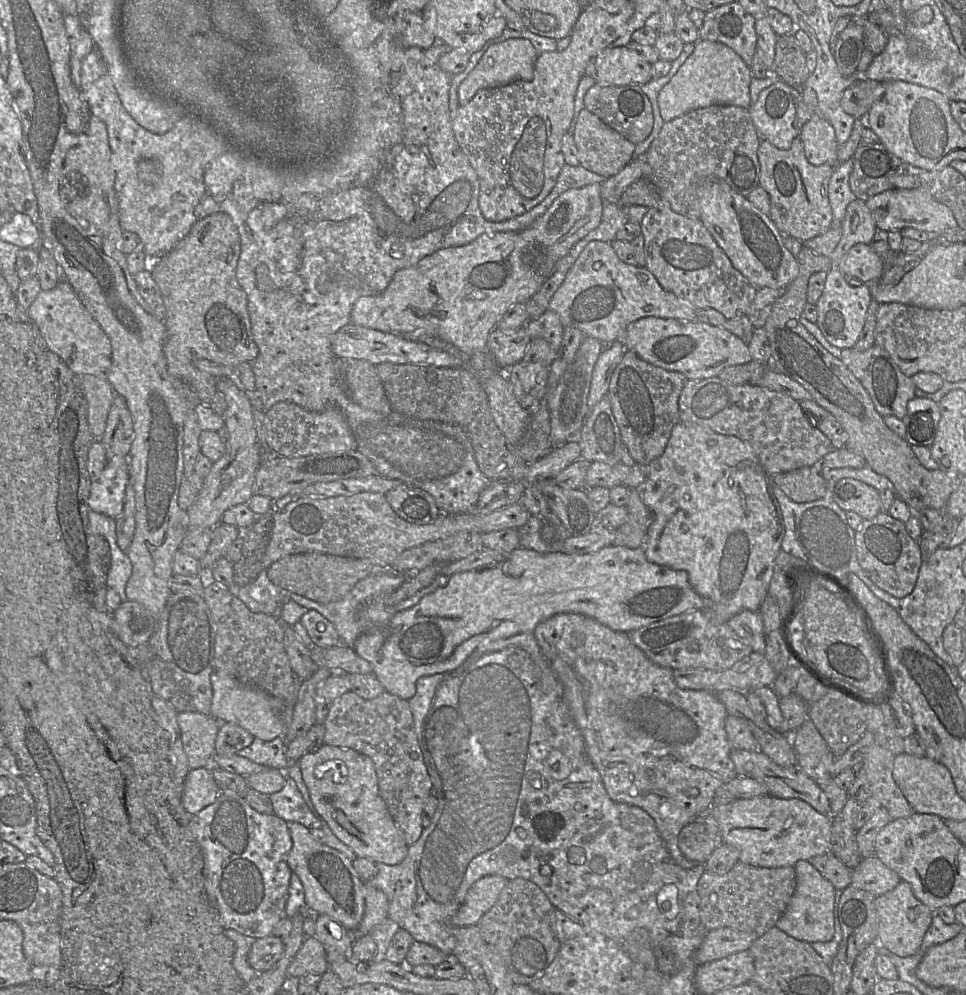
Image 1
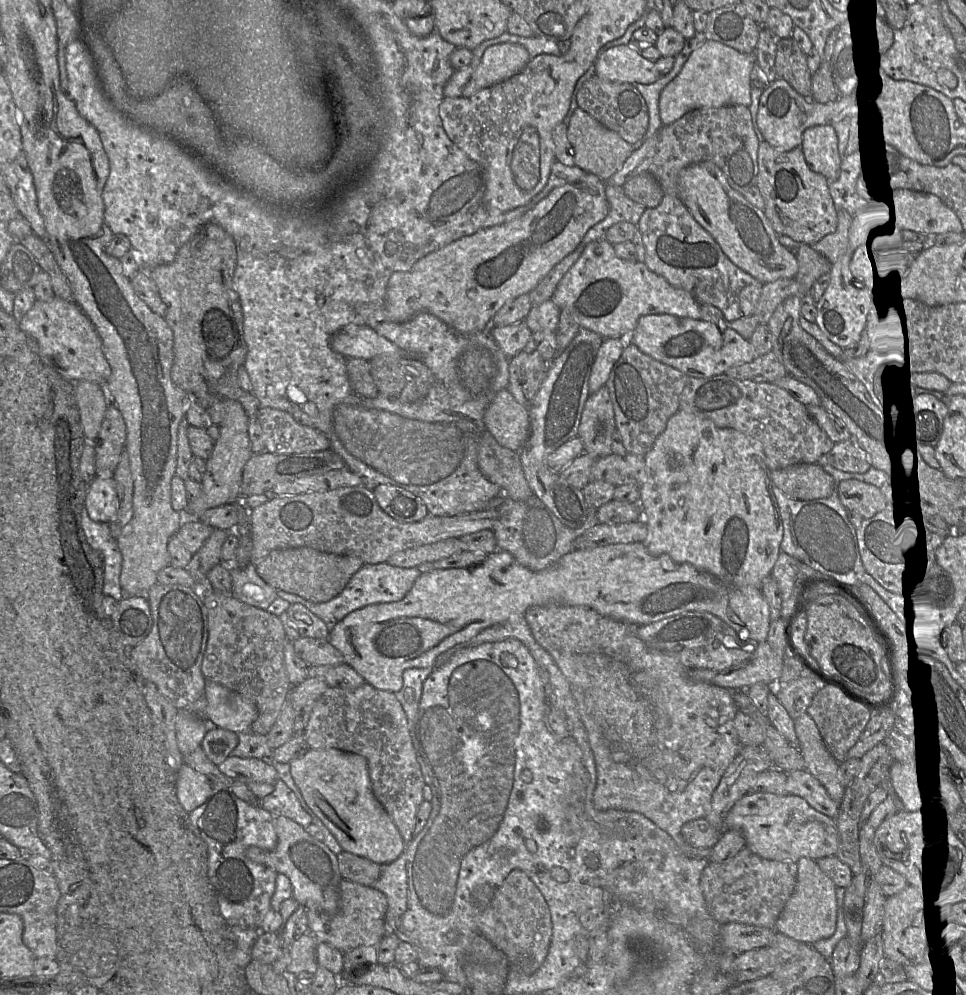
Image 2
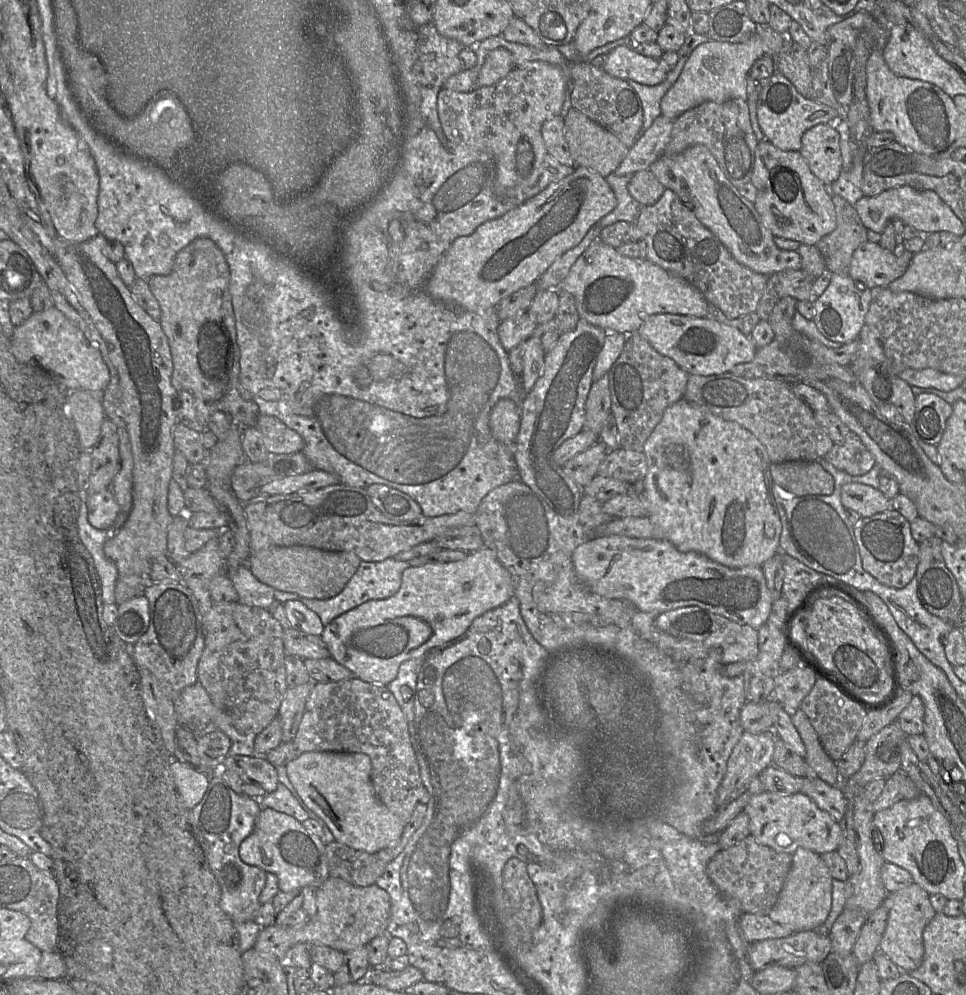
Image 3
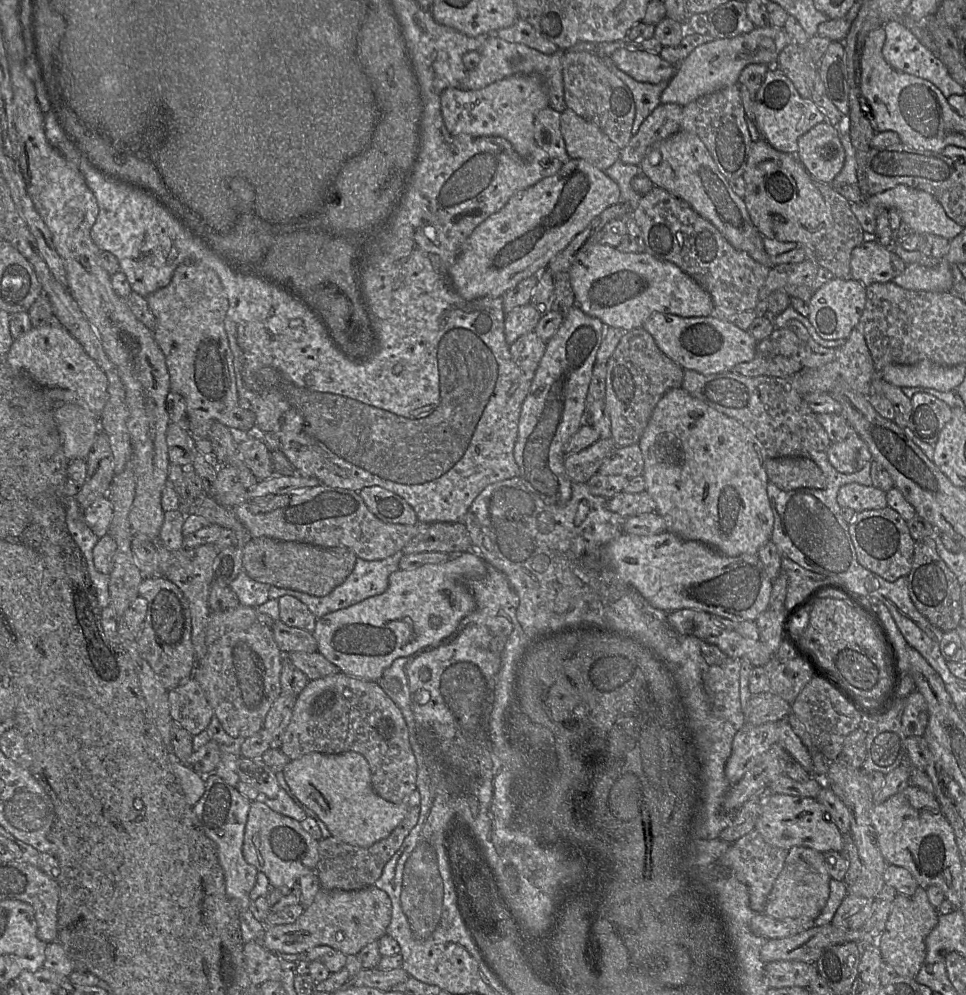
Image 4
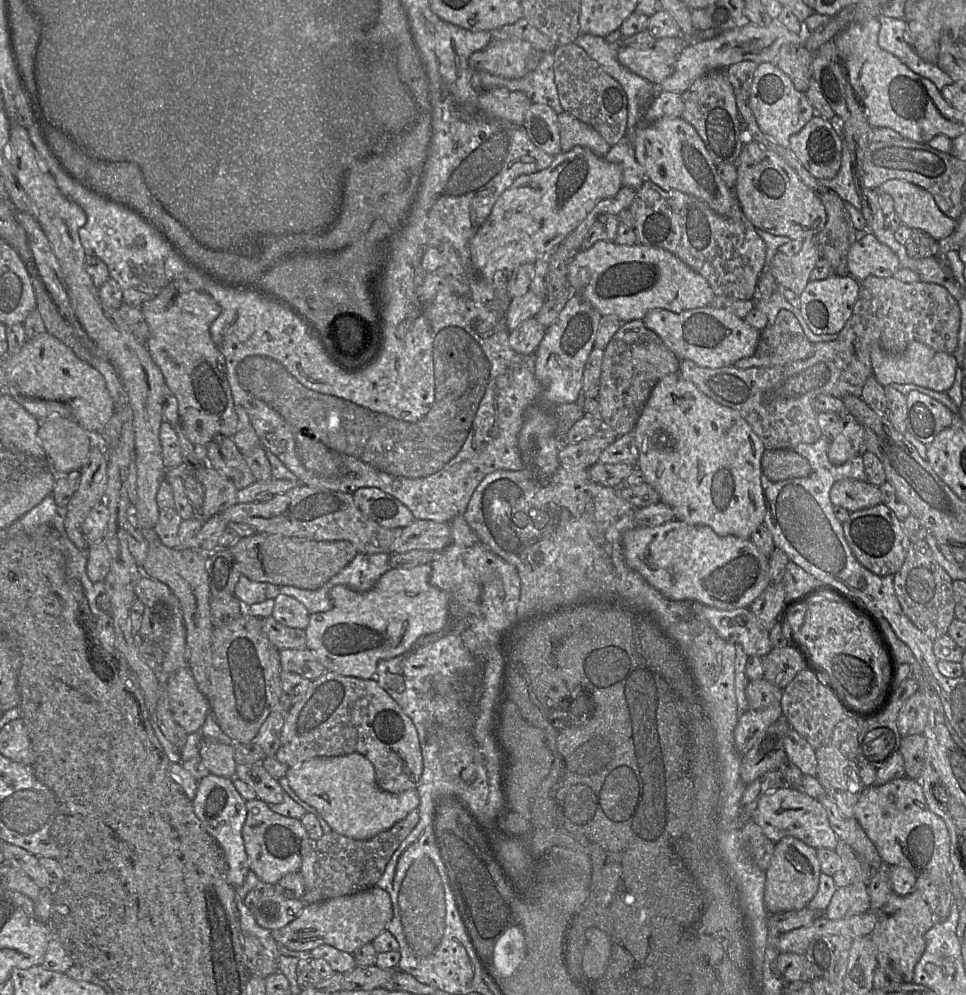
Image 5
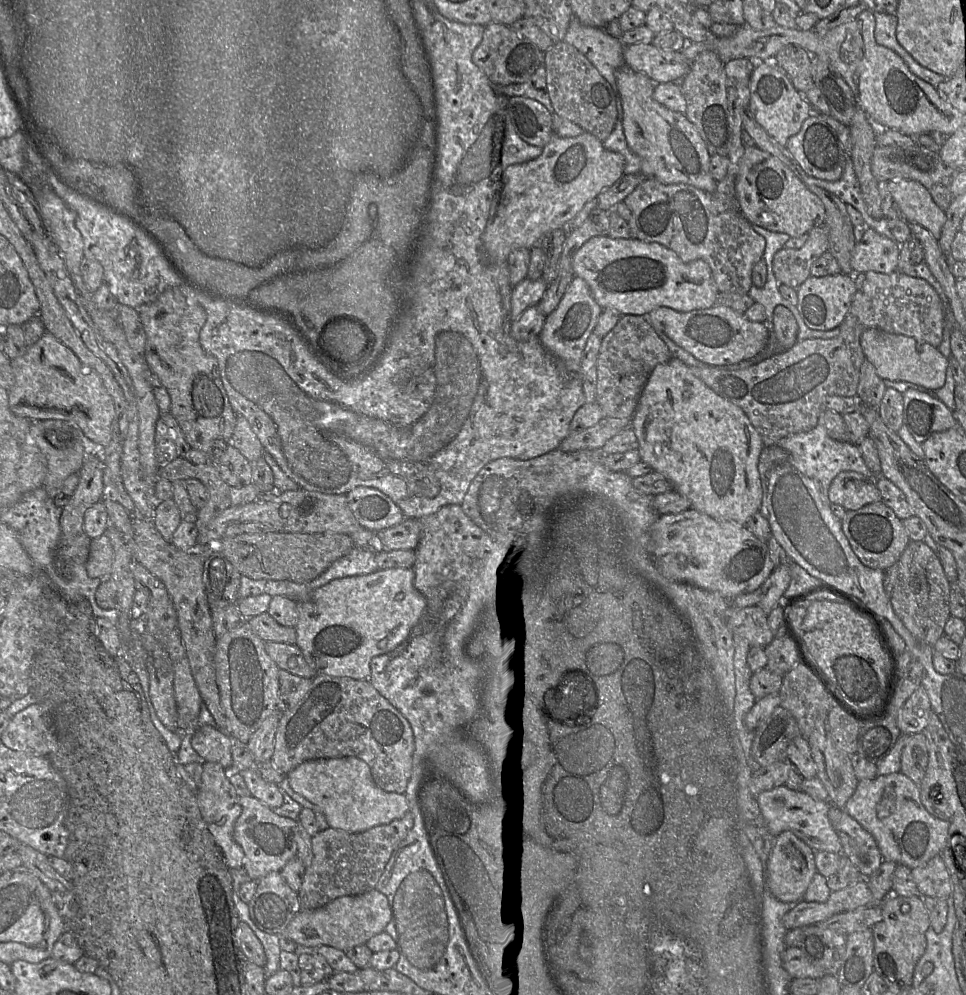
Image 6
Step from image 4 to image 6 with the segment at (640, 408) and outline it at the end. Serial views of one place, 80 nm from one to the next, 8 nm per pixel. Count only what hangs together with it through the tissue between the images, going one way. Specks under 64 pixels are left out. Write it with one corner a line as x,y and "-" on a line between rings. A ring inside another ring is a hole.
648,315
620,316
615,327
601,338
596,364
596,402
603,417
631,420
639,397
653,369
668,362
672,354
648,321

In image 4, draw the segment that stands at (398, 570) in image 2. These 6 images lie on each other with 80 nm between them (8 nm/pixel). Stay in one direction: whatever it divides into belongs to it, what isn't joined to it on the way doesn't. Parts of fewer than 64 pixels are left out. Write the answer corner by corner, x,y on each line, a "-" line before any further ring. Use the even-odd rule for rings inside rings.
397,553
385,559
373,561
364,560
357,557
354,569
351,574
341,585
337,586
326,596
316,597
295,590
270,586
269,599
278,600
282,596
292,596
302,601
314,616
320,618
328,613
335,612
337,610
344,609
351,605
359,603
371,596
382,594
388,587
388,580
391,573
400,569
399,560
401,555
402,553

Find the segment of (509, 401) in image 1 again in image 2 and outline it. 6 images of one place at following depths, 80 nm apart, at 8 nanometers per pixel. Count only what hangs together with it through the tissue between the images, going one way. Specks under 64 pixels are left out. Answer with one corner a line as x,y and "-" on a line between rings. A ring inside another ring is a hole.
586,173
577,182
554,188
521,217
505,224
480,229
426,255
411,270
393,273
384,299
360,306
364,324
374,328
381,322
402,323
419,313
427,312
461,334
486,331
491,326
494,315
506,302
530,293
556,264
578,247
587,231
608,215
609,204
605,188
606,182
600,177
-
507,388
500,390
485,411
484,430
501,446
520,451
530,433
528,406
518,403

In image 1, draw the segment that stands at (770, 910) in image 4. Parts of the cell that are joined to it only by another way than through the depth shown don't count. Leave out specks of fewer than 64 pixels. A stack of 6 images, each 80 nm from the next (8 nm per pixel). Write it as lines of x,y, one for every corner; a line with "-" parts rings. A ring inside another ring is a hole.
799,860
794,867
796,888
785,912
776,922
776,927
798,941
807,943
830,941
835,931
836,889
809,861

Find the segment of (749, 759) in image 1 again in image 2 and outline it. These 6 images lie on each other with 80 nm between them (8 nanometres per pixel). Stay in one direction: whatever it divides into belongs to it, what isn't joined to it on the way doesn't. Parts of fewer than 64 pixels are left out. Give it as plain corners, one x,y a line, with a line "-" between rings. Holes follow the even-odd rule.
806,769
787,772
786,794
797,795
818,812
835,818
839,802
831,799
823,785

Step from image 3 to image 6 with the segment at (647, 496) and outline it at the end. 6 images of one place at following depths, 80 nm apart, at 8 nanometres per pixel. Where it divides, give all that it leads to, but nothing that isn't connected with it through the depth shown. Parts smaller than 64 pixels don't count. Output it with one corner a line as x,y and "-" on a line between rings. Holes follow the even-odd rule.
672,357
668,362
657,365
651,372
641,395
630,425
638,440
638,451
641,461
647,463
652,470
664,475
673,485
673,490
687,498
691,507
701,513
720,521
731,521
745,525
747,519
754,513
760,511
763,497
758,471
759,457
764,448
761,435
751,424
744,411
732,402
724,399
710,389
700,378
695,376
690,367
681,360

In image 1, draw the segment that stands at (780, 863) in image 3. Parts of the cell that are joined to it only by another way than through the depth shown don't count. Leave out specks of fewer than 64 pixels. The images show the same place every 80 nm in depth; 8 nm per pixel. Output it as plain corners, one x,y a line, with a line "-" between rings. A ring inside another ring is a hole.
738,861
729,872
723,875
707,870
699,878
697,884
702,924
708,932
717,928
729,927
761,936
776,926
795,888
794,866
767,868

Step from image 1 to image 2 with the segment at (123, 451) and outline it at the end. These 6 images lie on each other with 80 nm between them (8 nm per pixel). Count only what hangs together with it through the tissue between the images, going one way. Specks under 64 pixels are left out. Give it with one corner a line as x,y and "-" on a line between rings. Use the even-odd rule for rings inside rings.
110,403
94,442
96,477
112,476
125,445
125,421
117,407

